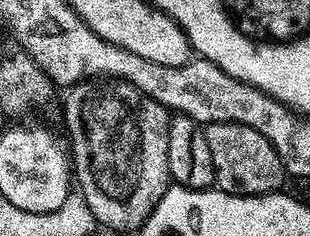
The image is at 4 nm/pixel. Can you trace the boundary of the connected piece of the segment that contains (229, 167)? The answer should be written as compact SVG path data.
M205 123L203 124L206 146L214 160L215 186L230 195L270 195L281 190L286 180L286 172L274 145L250 129L250 125L241 123Z

